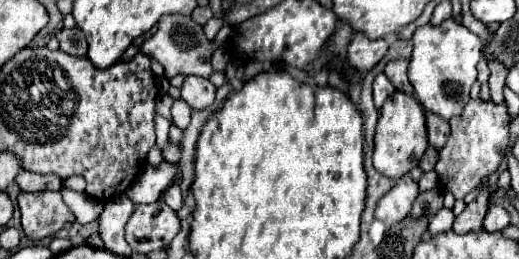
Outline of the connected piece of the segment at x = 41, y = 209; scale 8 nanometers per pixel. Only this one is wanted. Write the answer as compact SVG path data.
M39 191L19 195L21 225L29 239L55 235L65 223L75 223L73 211L65 205L61 191Z

